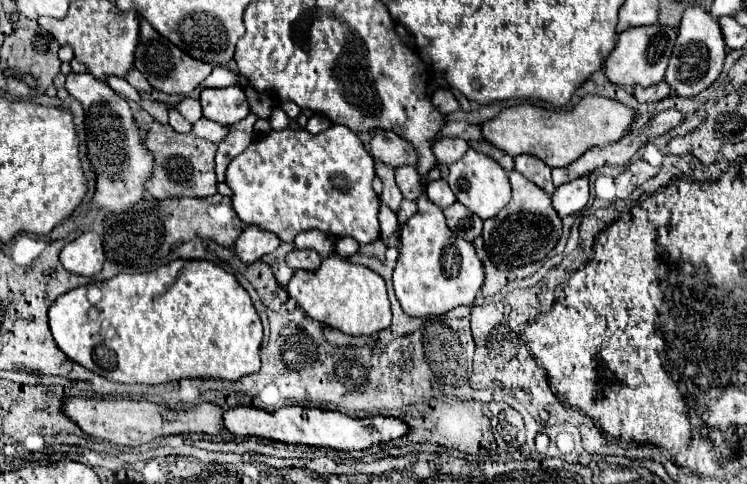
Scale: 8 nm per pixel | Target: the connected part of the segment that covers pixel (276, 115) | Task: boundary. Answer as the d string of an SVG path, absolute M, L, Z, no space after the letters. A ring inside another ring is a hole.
M277 106L277 108L271 110L269 124L271 124L273 130L283 130L283 128L287 128L287 124L289 124L289 116L287 116L287 114Z

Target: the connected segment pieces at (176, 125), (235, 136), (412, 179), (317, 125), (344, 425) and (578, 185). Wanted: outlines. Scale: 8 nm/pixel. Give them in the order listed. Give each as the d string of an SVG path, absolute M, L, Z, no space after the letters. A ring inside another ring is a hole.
M171 108L171 112L169 112L169 126L175 132L191 132L191 124L187 120L183 120L175 108Z
M249 114L245 120L239 120L231 128L227 128L227 136L219 142L219 150L217 150L217 156L215 156L215 162L217 162L217 180L219 182L225 180L227 164L235 156L239 156L241 152L245 152L245 148L253 142L253 138L255 138L255 130L253 130L255 122L257 122L257 116Z
M401 166L395 170L395 180L399 190L403 192L405 200L417 200L423 192L423 184L421 184L421 176L417 174L417 170L413 166Z
M315 114L315 116L307 122L307 130L309 130L309 132L313 132L313 134L323 132L323 130L327 130L327 128L331 128L331 126L333 126L333 124L329 122L329 118L319 116L319 114Z
M249 406L229 408L225 410L225 428L235 436L245 436L245 438L259 436L265 440L275 440L275 442L285 442L285 444L309 444L309 446L335 448L335 450L345 450L345 452L367 450L371 446L379 446L383 442L403 438L411 432L411 428L399 418L375 416L375 418L355 420L341 412L321 410L321 408L299 408L299 406L289 406L275 412L249 408ZM367 426L371 430L365 430Z
M581 176L573 182L559 186L551 198L553 198L553 206L561 218L581 212L589 200L589 178Z

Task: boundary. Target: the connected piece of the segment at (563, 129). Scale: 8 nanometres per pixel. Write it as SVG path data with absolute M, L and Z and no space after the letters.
M585 96L573 110L547 110L533 104L503 108L495 118L481 124L483 138L509 156L531 154L543 160L549 168L573 164L593 146L603 148L619 140L633 122L633 110L601 96Z

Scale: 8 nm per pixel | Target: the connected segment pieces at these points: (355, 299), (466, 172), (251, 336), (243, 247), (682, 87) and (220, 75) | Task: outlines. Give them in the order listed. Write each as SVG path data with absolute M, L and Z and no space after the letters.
M337 256L325 258L319 270L297 270L287 284L287 292L297 300L311 320L317 320L349 336L371 336L389 328L391 324L385 280L369 268L355 266L349 260Z
M467 150L465 156L449 168L447 182L449 182L449 188L453 190L453 194L457 196L457 202L467 206L481 220L489 220L489 218L497 216L497 212L501 208L505 208L505 204L509 204L509 200L511 200L511 186L509 186L507 172L495 160L491 160L489 156L479 154L475 150Z
M173 260L167 266L161 266L153 272L147 274L117 274L107 282L97 282L99 290L103 292L103 298L97 302L97 308L101 312L101 318L97 322L91 322L87 318L87 310L91 308L91 302L87 300L87 288L73 288L69 292L65 292L63 296L59 296L51 306L49 306L49 326L53 332L53 338L57 342L57 346L77 364L81 364L83 368L113 380L113 382L121 382L121 384L147 384L147 386L155 386L155 384L167 384L167 382L179 382L185 378L223 378L223 380L239 380L247 374L255 374L261 368L261 360L259 360L259 348L261 348L261 340L263 340L263 326L261 326L261 318L255 312L255 306L249 298L249 294L245 292L245 288L235 280L233 274L225 272L223 268L219 268L213 262L207 260Z
M245 228L245 232L235 242L235 252L245 264L253 264L261 260L265 254L275 252L281 240L273 236L273 232L261 232L261 228Z
M701 6L687 8L687 12L683 14L677 44L673 48L673 56L669 60L669 68L665 74L665 82L671 86L671 94L681 98L697 98L703 90L707 90L719 78L725 54L727 50L725 50L717 20L713 20L709 12Z
M215 66L211 76L207 76L203 82L201 82L201 88L227 88L231 84L247 84L245 78L237 76L237 74L231 74L225 66Z

